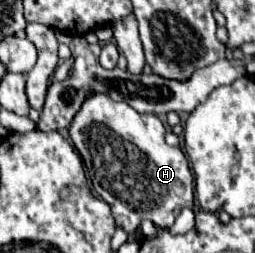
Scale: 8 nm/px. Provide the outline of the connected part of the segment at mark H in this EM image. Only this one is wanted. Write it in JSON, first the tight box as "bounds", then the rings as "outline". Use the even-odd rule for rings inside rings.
{"bounds":[68,93,194,235],"outline":[[[90,93],[72,119],[68,133],[84,165],[88,167],[92,187],[110,205],[116,227],[122,227],[128,235],[140,229],[142,219],[152,221],[160,229],[168,229],[184,207],[194,207],[194,177],[190,171],[190,163],[180,147],[170,147],[166,143],[166,129],[156,115],[138,113],[128,103],[118,103],[106,93]]]}

